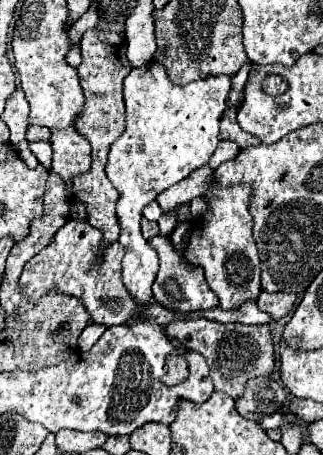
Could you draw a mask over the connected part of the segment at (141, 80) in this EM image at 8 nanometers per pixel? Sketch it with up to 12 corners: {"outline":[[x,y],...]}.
{"outline":[[156,61],[124,79],[120,193],[122,277],[154,301],[142,209],[208,163],[230,77],[178,87]]}

